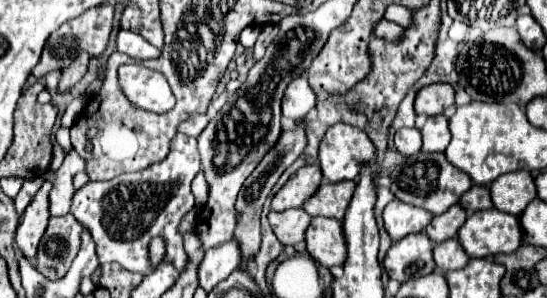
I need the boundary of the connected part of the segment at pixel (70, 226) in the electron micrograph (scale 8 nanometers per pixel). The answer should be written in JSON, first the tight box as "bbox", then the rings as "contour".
{"bbox":[36,213,82,279],"contour":[[[68,213],[62,217],[50,217],[48,229],[38,245],[36,269],[48,279],[60,279],[68,273],[80,249],[82,225]]]}

